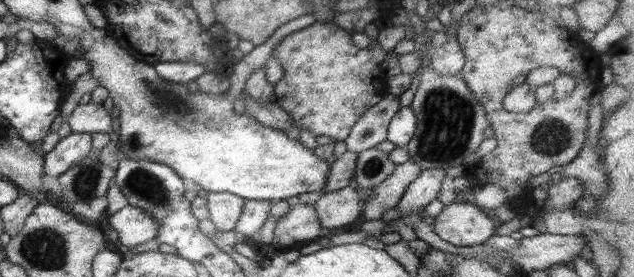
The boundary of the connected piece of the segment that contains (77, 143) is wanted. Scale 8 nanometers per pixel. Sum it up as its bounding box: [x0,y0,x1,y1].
[43,133,91,177]

